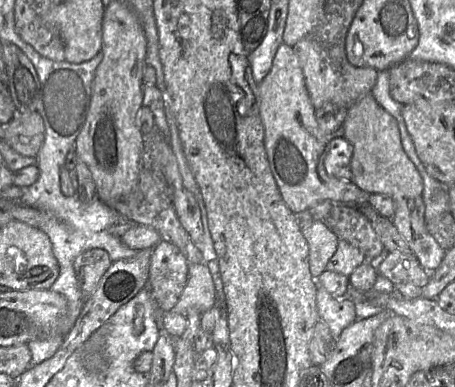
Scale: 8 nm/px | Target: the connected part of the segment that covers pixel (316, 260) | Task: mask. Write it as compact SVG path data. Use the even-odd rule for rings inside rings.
M313 220L302 233L308 244L310 273L316 280L336 252L339 238L325 222L319 220Z

